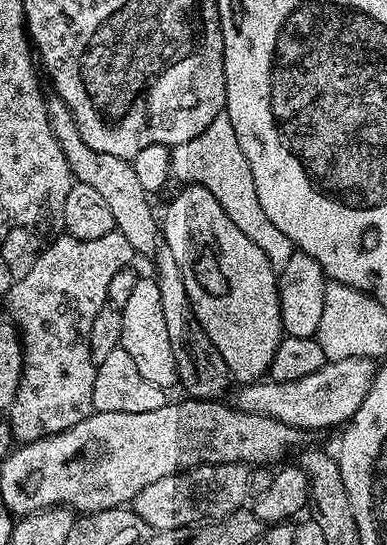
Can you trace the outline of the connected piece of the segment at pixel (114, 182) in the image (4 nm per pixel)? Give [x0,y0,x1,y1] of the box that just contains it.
[46,95,160,255]

